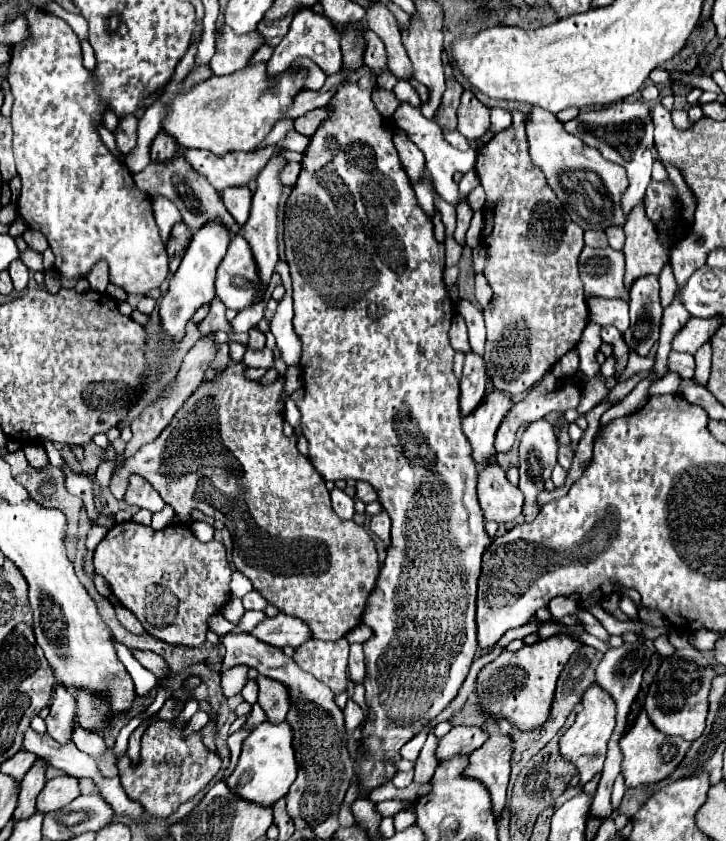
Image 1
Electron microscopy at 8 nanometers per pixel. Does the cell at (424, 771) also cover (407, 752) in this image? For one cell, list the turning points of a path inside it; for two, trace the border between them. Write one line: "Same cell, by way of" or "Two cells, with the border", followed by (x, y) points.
Two cells, with the border (414, 763), (417, 761), (417, 758), (419, 757), (419, 754), (421, 753), (423, 746), (425, 745), (428, 732)

